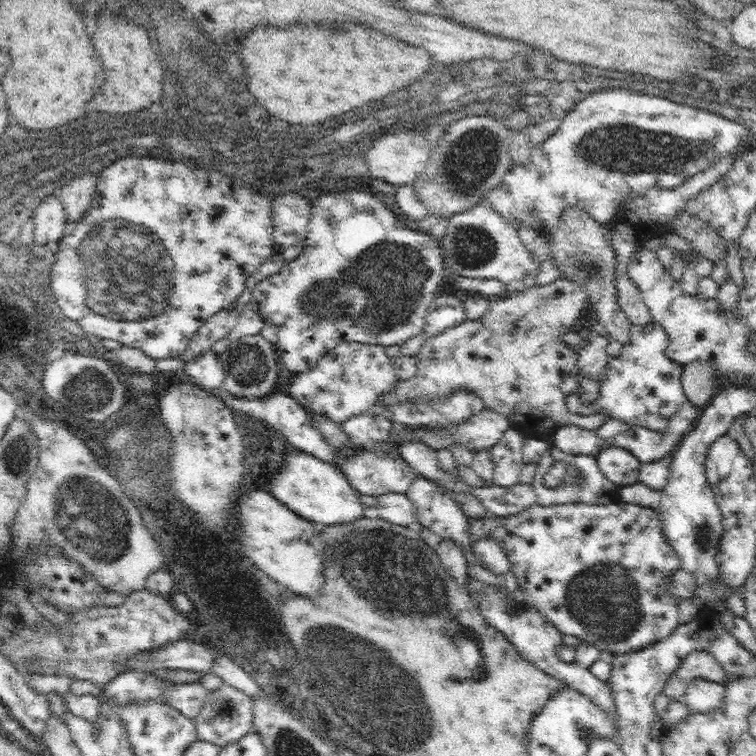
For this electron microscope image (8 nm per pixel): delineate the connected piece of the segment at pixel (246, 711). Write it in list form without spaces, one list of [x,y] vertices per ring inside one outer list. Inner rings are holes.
[[[223,682],[220,688],[209,691],[206,694],[204,706],[202,706],[200,714],[195,719],[197,738],[200,741],[210,742],[220,748],[232,742],[240,742],[240,738],[246,732],[250,732],[253,727],[252,701],[252,697],[232,688],[225,682]]]

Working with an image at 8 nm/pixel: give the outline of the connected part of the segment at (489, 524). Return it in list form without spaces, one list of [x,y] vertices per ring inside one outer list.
[[[621,501],[618,503],[564,503],[541,505],[536,502],[518,514],[507,517],[500,517],[488,514],[484,518],[472,519],[470,524],[470,535],[472,539],[498,539],[502,547],[506,549],[506,555],[510,559],[510,571],[512,571],[523,592],[528,594],[537,608],[546,616],[549,622],[552,622],[562,634],[574,635],[583,641],[590,642],[596,646],[603,656],[613,656],[615,654],[624,654],[655,644],[668,638],[670,634],[679,626],[679,600],[670,591],[670,576],[680,568],[680,557],[670,545],[668,539],[664,536],[664,521],[660,518],[657,509],[649,506],[640,506],[639,504],[628,504]]]

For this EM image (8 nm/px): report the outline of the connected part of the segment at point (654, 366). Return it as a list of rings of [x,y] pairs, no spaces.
[[[650,321],[645,325],[631,325],[630,342],[621,348],[617,357],[610,357],[599,378],[599,397],[596,402],[585,406],[580,400],[580,387],[578,387],[578,376],[568,375],[563,387],[566,395],[567,409],[576,416],[604,416],[607,419],[616,418],[630,425],[643,425],[644,427],[659,431],[664,429],[670,422],[672,416],[687,402],[681,383],[683,366],[674,362],[666,356],[665,350],[668,346],[668,333],[658,321]]]

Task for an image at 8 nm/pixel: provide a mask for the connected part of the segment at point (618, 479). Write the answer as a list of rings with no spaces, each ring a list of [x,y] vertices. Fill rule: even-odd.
[[[610,446],[602,449],[597,455],[598,467],[612,482],[621,486],[628,486],[639,482],[641,462],[632,452]]]

